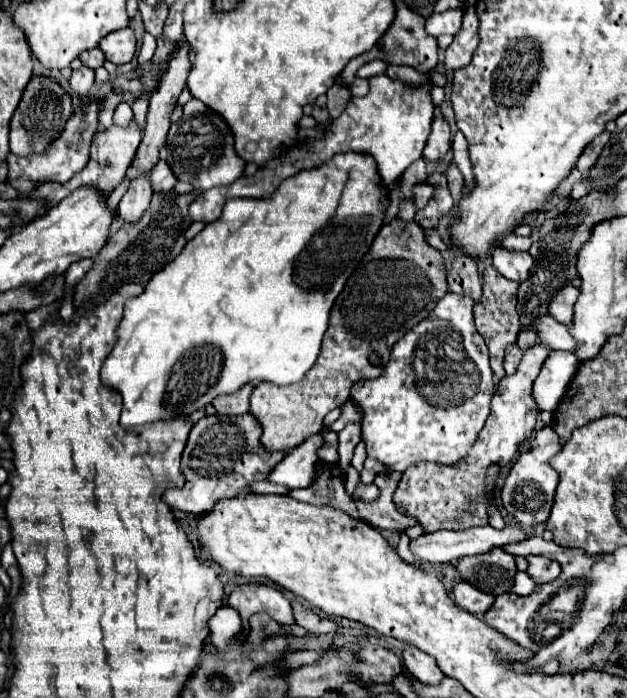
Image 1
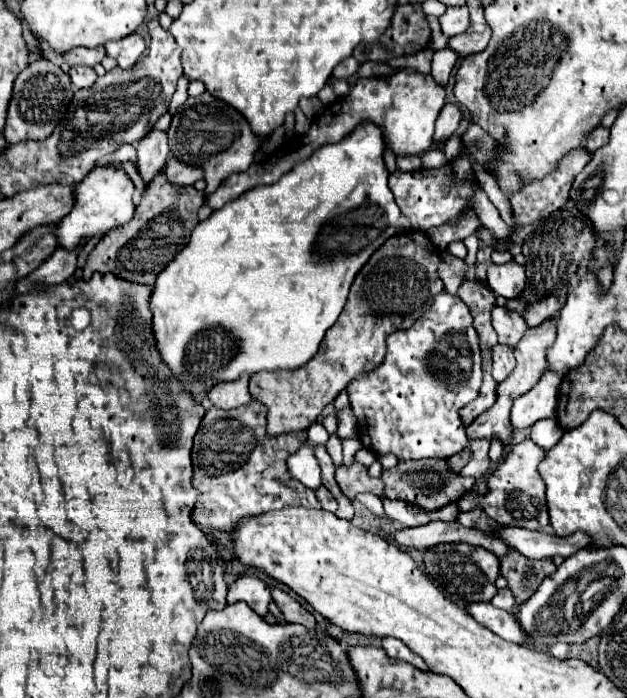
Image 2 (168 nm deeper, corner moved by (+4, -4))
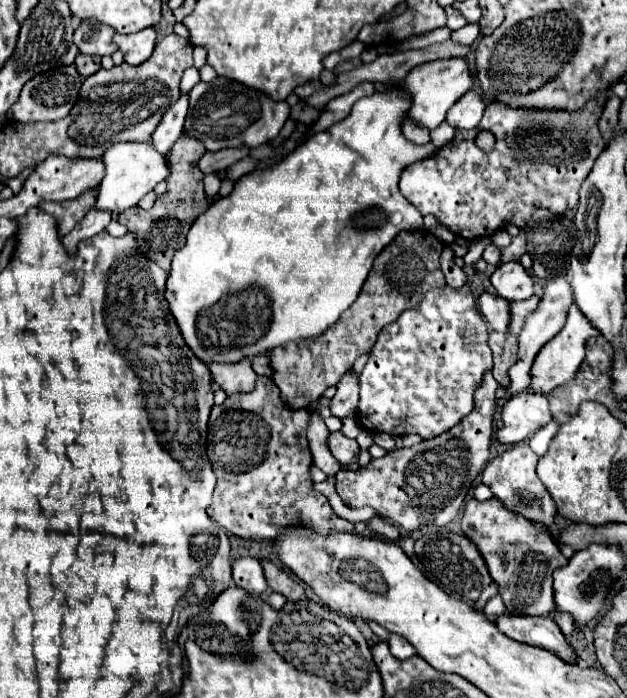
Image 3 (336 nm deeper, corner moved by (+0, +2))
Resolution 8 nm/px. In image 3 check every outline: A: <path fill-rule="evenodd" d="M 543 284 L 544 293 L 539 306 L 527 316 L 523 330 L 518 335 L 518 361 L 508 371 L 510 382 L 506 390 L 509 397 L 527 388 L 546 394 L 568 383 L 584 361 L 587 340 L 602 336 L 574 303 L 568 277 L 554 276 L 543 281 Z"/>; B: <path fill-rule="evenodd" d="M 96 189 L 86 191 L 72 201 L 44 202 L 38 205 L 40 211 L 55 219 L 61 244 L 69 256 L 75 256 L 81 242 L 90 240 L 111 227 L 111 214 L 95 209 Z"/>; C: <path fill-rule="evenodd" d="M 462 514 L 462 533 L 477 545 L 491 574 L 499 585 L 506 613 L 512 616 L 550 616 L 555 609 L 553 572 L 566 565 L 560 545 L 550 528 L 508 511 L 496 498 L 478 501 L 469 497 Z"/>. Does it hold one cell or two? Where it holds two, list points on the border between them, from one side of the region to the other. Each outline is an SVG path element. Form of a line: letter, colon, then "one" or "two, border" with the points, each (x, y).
A: two, border (573, 301), (567, 309), (567, 316), (562, 327), (534, 357), (530, 369), (528, 388)
B: two, border (94, 208), (91, 208), (81, 220), (60, 237)
C: one

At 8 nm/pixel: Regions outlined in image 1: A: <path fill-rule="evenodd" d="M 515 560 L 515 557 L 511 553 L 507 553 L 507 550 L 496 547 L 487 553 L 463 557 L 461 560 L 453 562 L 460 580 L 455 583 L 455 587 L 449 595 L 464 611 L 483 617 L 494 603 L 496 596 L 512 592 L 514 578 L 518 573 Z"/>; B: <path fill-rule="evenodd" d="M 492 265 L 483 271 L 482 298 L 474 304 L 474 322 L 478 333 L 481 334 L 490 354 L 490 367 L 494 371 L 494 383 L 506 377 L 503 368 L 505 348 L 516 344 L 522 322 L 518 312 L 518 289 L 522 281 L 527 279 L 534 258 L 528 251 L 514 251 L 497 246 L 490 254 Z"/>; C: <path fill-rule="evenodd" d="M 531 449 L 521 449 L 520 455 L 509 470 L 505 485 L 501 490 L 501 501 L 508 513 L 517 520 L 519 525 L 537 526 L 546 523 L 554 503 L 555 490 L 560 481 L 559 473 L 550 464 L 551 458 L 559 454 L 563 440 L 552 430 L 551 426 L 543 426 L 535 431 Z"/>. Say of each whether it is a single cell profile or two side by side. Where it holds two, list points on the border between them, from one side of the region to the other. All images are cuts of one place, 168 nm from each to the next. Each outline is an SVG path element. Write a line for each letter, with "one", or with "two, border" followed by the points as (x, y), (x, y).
A: two, border (460, 579), (463, 578), (480, 590), (495, 596)
B: two, border (492, 265), (504, 276), (520, 283)
C: one

